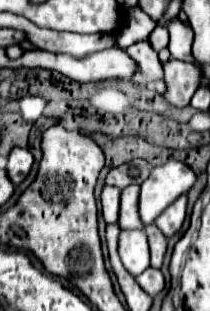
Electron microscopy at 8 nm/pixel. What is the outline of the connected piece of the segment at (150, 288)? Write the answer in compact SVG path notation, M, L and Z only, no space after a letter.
M148 267L144 273L136 275L136 281L140 283L140 287L150 295L158 295L162 289L164 289L164 277L162 277L162 271L160 269L152 269Z

